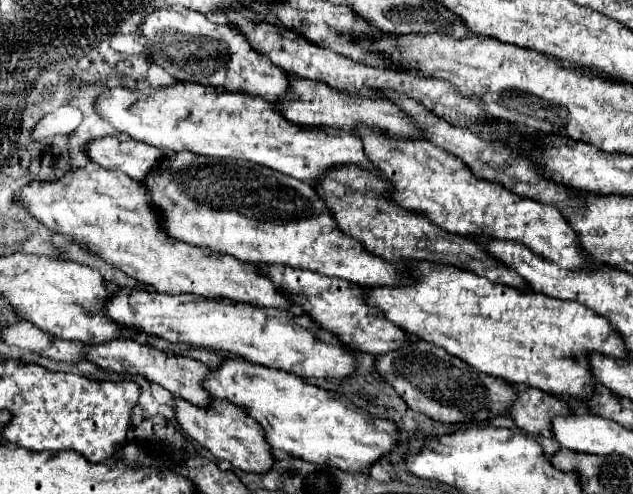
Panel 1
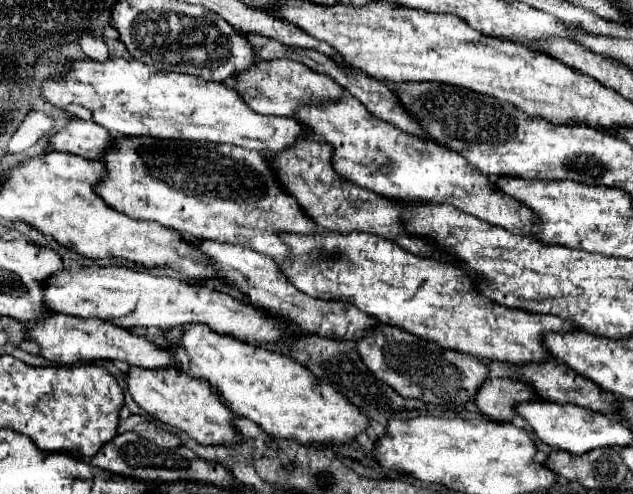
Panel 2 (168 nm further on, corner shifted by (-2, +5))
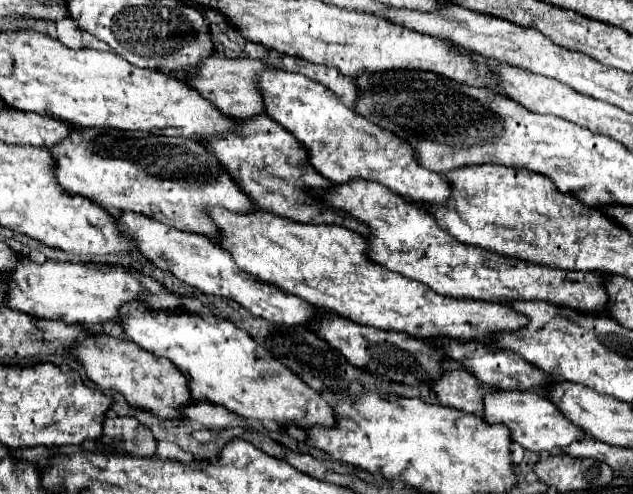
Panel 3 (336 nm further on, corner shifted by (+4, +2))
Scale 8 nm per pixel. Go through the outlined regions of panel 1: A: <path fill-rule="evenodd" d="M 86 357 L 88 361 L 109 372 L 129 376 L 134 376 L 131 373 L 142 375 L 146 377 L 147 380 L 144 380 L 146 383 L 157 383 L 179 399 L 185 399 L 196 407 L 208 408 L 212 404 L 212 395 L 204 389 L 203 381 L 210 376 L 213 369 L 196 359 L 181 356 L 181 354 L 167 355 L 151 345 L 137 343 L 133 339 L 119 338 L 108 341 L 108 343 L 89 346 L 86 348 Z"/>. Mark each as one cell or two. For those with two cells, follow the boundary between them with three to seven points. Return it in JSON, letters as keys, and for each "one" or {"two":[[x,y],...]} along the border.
{"A":"one"}

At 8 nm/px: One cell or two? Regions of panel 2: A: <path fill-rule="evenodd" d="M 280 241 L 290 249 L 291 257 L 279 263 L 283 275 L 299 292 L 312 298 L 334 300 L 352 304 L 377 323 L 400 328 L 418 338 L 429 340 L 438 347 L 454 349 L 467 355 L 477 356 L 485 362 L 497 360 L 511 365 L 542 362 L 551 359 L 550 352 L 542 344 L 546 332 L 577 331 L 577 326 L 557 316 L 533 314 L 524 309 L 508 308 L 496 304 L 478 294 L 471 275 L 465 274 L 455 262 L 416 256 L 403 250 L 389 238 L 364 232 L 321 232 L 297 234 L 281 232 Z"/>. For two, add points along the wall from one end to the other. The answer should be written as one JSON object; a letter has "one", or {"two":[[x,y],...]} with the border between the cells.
{"A":"one"}

